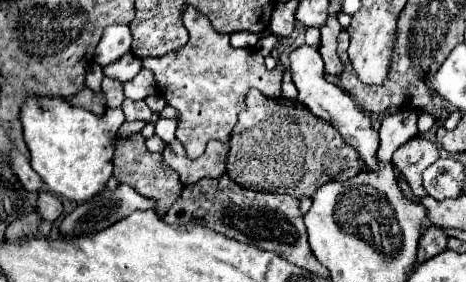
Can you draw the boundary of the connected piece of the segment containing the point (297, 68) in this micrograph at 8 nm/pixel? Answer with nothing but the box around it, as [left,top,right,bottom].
[289,46,379,170]

